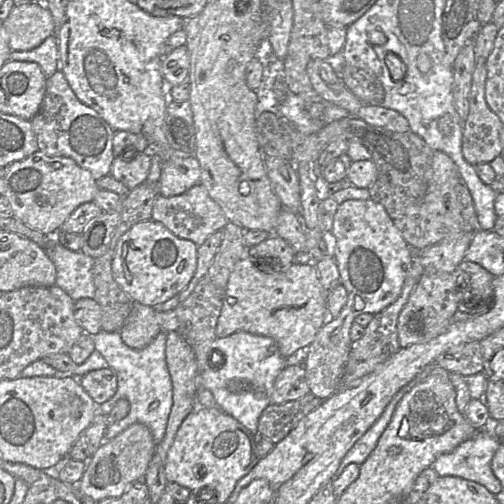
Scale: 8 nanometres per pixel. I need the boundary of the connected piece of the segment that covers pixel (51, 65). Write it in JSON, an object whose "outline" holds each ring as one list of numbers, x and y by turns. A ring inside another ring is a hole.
{"outline":[[48,36,39,46,28,51,11,51,10,60,30,61,37,63,46,77,59,70,57,37]]}

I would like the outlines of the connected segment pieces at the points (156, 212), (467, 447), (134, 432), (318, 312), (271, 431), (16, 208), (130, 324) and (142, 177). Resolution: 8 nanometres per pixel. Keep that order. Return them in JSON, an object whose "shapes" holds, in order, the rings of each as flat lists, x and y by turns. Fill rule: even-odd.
{"shapes":[[[200,183,181,195,171,197,158,195,153,204,152,219,164,225,175,236,192,241,197,247,214,233,223,230,228,223,221,207]],[[479,431,453,451,440,455,431,467,439,477,455,476,474,481,496,495,503,487,492,471,491,462,499,442,486,431]],[[136,423,129,426,111,440,105,440,87,460,84,474,77,484,79,490,95,502,120,497,131,484,143,479,156,446,145,425]],[[245,256,240,259,231,272,226,289,220,316,216,325,217,338,224,338,236,332,247,332,254,335,272,338,279,349,281,356,287,364,301,364,303,355,297,354,298,350,306,350,315,339,316,335,328,321,328,298,321,285,318,270,315,264,293,264,288,270,288,275,267,273,265,268,255,266,255,262,266,263,273,268,274,259,250,258]],[[309,393,295,401,270,404,260,415,258,433,275,445,284,439,300,420,314,411,321,402,321,399]],[[37,150,5,168,3,193,11,206,11,214,45,235,53,235,81,204,91,202,99,190,92,174,73,159,49,156]],[[133,302,130,314,119,332,128,347,136,350,145,348,162,332,156,319,156,308]],[[143,152,130,161,123,160,120,156,113,159,110,173,113,178,123,183,130,191,147,180,152,153]]]}

